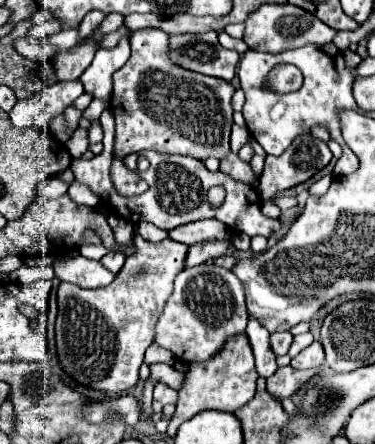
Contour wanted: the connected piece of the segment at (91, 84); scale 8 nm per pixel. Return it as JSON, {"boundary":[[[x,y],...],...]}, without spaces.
{"boundary":[[[122,39],[112,49],[100,49],[96,51],[94,61],[80,77],[84,91],[90,93],[94,99],[108,101],[112,95],[112,73],[124,65],[130,57],[130,45],[128,39]]]}

